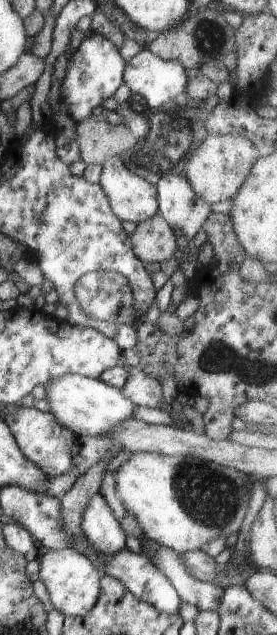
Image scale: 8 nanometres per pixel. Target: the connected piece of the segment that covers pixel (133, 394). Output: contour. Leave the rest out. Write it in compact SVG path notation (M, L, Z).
M124 365L124 369L128 371L128 379L121 387L122 393L137 406L160 409L163 391L161 383L136 367Z

